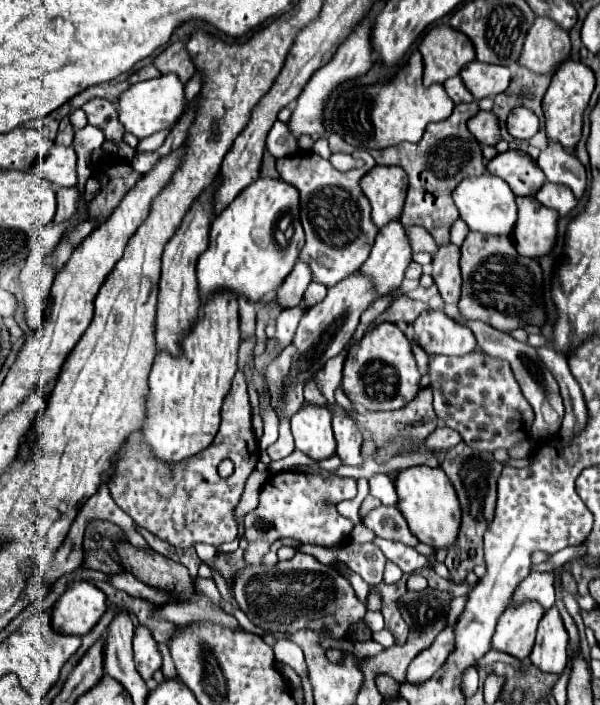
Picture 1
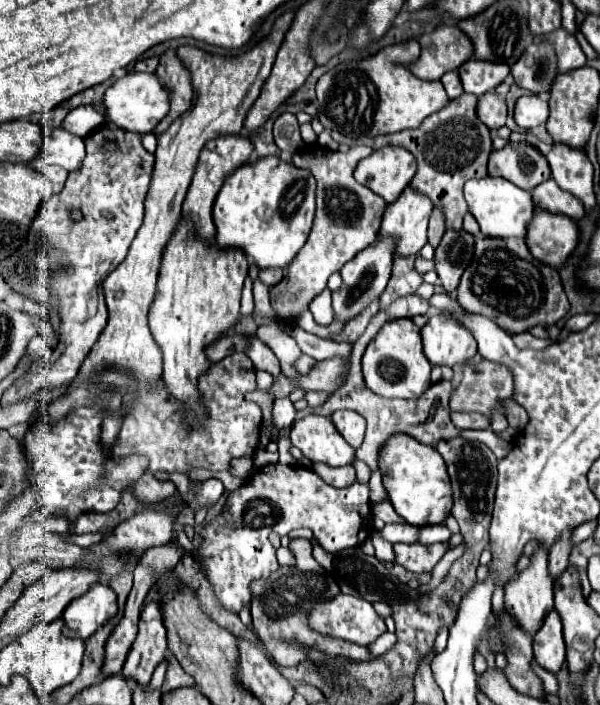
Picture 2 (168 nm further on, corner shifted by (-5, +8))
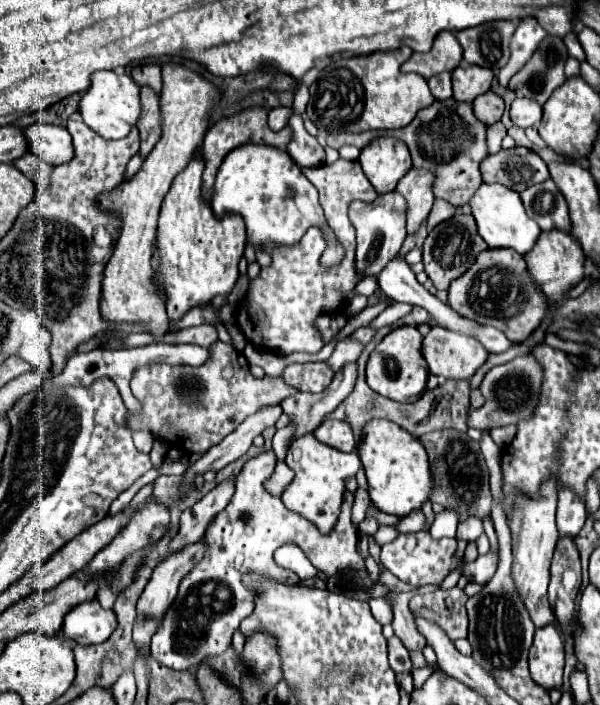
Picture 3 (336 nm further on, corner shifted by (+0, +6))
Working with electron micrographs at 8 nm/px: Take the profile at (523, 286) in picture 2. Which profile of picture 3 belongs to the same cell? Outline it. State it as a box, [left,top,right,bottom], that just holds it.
[448,249,546,343]

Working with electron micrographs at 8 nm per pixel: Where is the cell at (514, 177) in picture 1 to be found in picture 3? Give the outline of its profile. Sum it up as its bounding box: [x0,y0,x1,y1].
[480,147,550,193]

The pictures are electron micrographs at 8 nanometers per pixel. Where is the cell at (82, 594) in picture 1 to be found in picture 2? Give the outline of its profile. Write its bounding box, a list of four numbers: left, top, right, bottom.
[63,583,117,639]

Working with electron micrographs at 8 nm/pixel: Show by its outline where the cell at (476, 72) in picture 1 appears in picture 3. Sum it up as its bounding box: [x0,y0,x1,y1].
[452,65,494,103]

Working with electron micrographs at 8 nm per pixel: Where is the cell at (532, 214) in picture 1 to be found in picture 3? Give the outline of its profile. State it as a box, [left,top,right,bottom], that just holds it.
[524,231,584,305]

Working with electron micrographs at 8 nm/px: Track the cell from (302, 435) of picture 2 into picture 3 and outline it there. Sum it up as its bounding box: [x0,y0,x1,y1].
[282,435,362,533]

